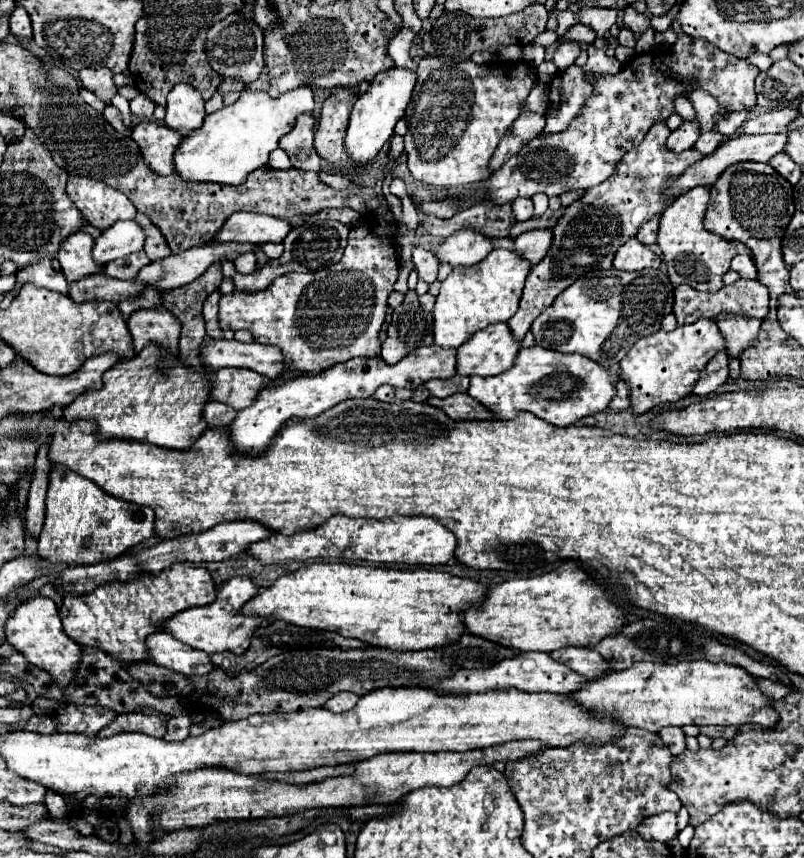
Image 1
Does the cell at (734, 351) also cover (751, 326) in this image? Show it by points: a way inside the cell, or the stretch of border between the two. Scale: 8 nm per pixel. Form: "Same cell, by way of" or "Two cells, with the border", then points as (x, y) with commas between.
Same cell, by way of (743, 339)

